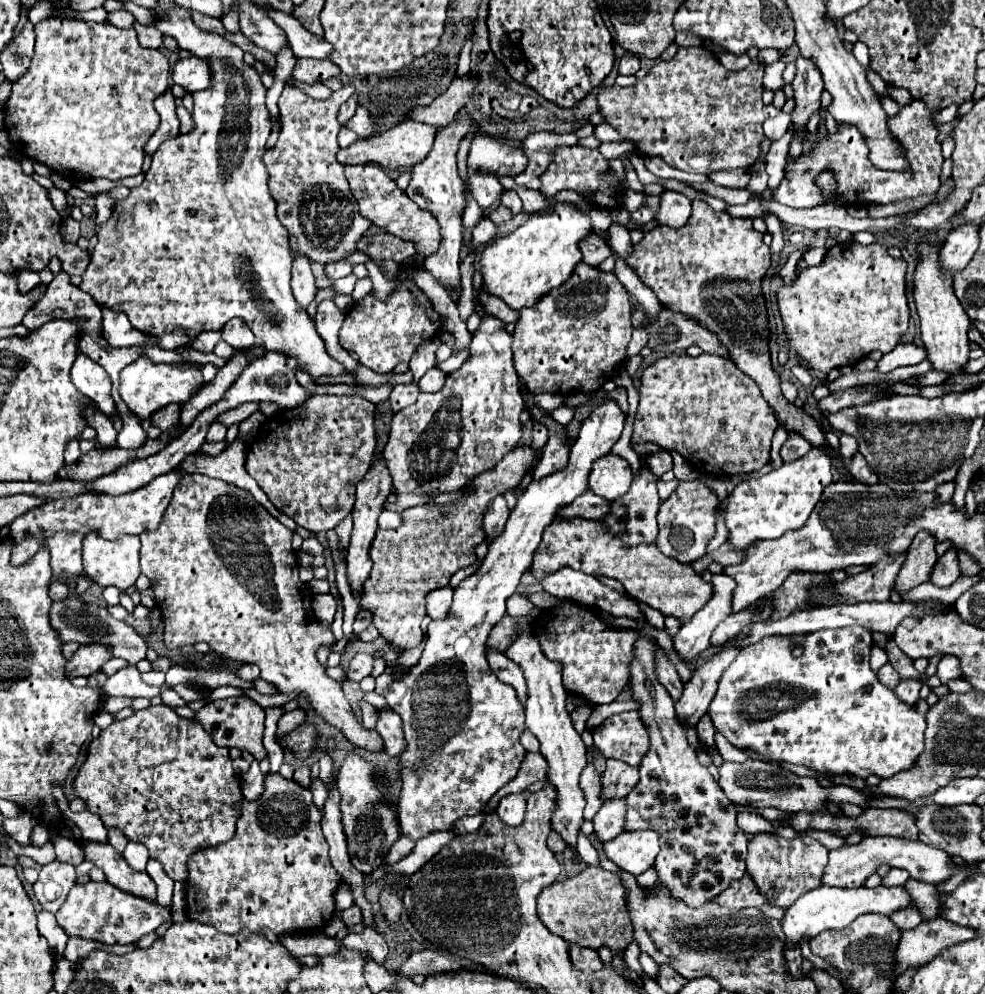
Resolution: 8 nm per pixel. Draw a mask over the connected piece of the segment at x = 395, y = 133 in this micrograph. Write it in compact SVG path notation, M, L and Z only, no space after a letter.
M401 122L387 132L375 134L375 136L365 138L365 140L357 140L349 148L339 150L337 152L337 162L343 164L343 166L375 162L375 164L381 164L385 170L399 170L401 172L401 170L407 170L407 168L415 166L417 162L421 162L429 154L429 148L433 146L433 140L435 140L435 132L427 124Z

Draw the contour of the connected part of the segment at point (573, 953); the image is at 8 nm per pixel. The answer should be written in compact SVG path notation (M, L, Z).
M569 944L569 958L577 970L585 970L585 972L599 970L599 954L589 948L583 948L579 944Z

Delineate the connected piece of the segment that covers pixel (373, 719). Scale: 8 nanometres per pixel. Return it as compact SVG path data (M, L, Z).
M362 701L361 702L361 709L363 709L365 712L363 712L362 714L362 718L363 718L363 726L367 726L367 728L369 728L369 730L373 730L373 728L375 728L376 722L377 722L377 715L374 712L374 709L371 707L371 704Z

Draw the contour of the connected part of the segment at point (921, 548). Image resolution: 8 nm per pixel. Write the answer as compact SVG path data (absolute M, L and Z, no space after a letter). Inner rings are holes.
M921 530L913 544L909 546L909 556L897 576L897 584L895 590L907 592L909 588L923 584L929 580L929 574L933 570L933 564L937 562L937 554L935 554L935 538L931 532Z

